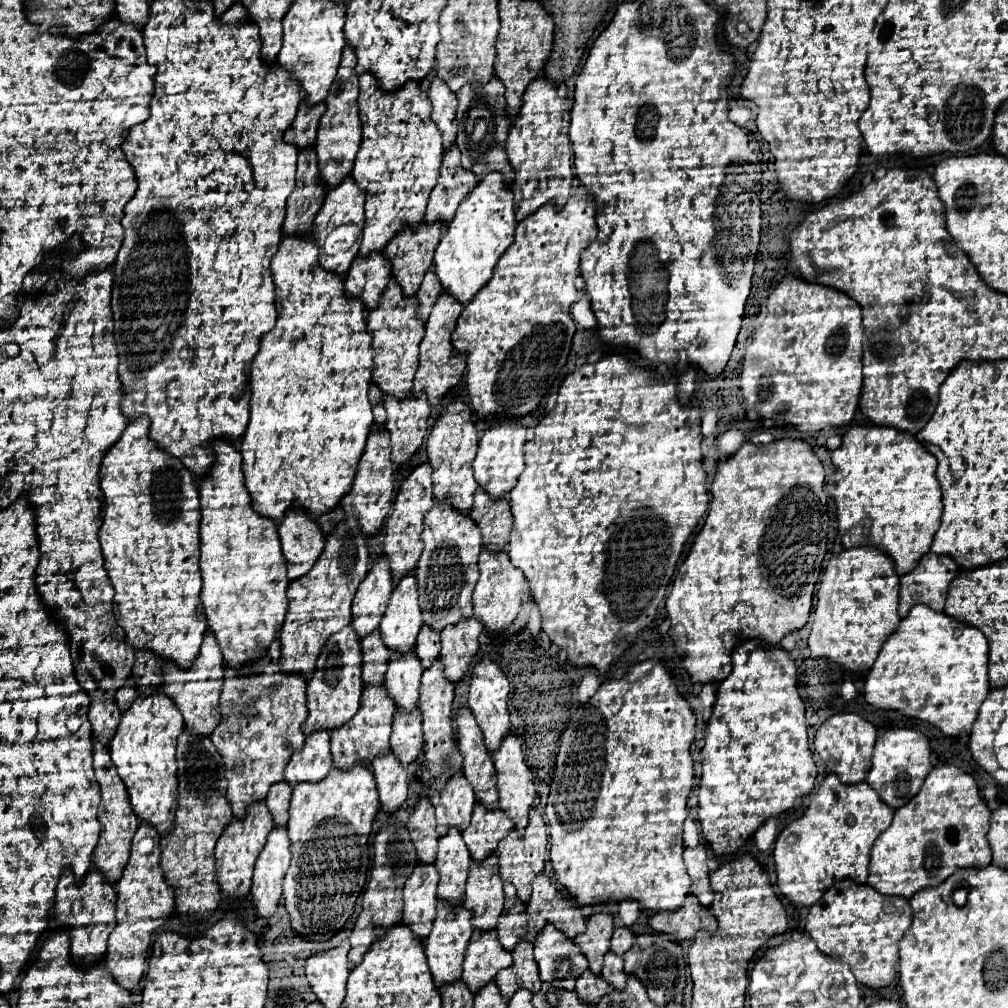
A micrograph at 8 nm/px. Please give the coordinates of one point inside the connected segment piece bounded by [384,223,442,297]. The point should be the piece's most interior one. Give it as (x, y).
(410, 252)

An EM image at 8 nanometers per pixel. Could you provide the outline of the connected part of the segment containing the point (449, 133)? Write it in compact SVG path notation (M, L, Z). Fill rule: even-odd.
M434 77L428 97L432 101L432 119L438 125L438 131L444 139L444 149L450 149L456 139L456 95L442 83L438 77Z

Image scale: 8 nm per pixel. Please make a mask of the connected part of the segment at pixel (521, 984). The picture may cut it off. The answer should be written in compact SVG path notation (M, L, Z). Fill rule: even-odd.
M520 941L516 945L516 949L512 951L514 955L514 963L508 969L502 969L496 977L496 985L504 997L504 1001L508 1001L512 997L512 993L516 993L518 989L528 989L530 993L538 993L542 981L538 977L538 965L532 957L532 943L528 941Z

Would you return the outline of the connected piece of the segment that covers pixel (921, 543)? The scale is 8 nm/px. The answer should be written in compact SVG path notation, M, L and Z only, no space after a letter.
M854 425L844 433L840 449L832 453L832 463L834 473L828 477L826 487L836 501L838 531L844 549L876 547L894 561L898 577L910 573L910 569L914 569L914 565L918 565L918 561L930 551L934 533L940 525L942 499L940 483L936 479L936 457L910 433L902 433L892 427Z

